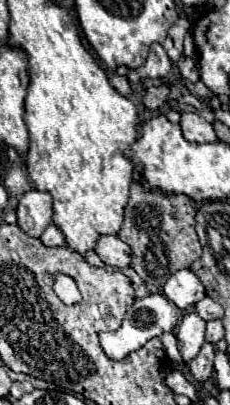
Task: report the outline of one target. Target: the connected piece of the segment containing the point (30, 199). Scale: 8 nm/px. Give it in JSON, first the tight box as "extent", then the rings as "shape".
{"extent":[18,191,52,237],"shape":[[[28,191],[22,195],[18,203],[18,225],[24,233],[32,237],[40,237],[44,229],[52,223],[52,195],[46,191]]]}

